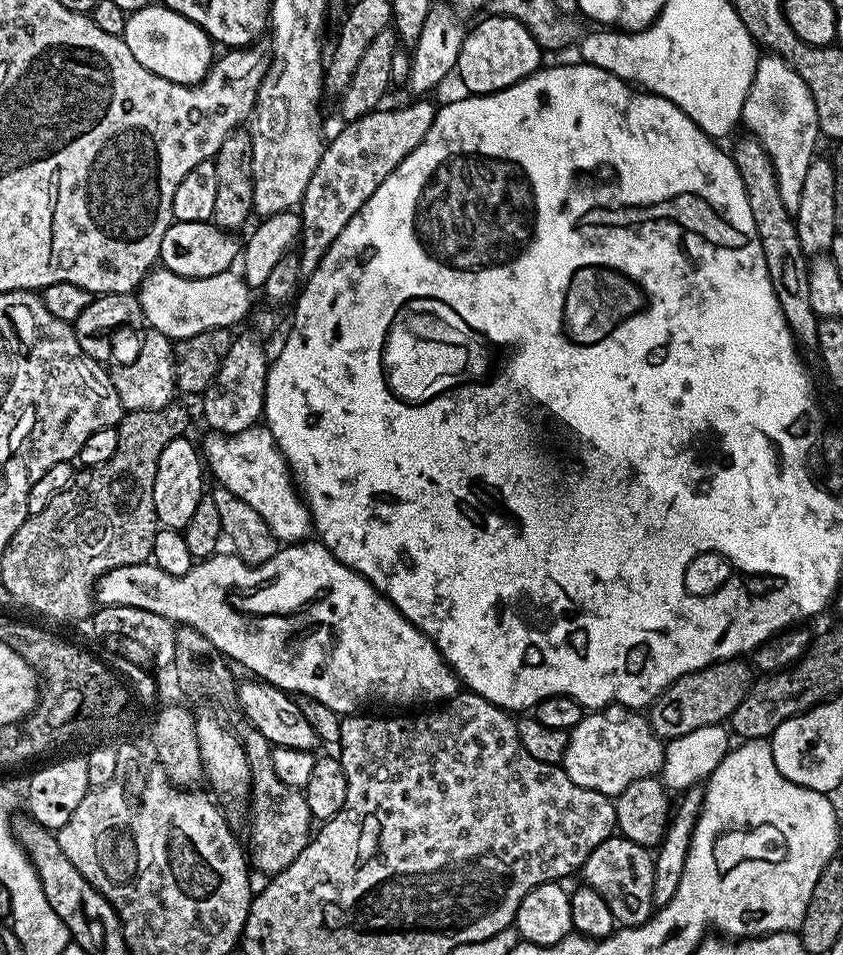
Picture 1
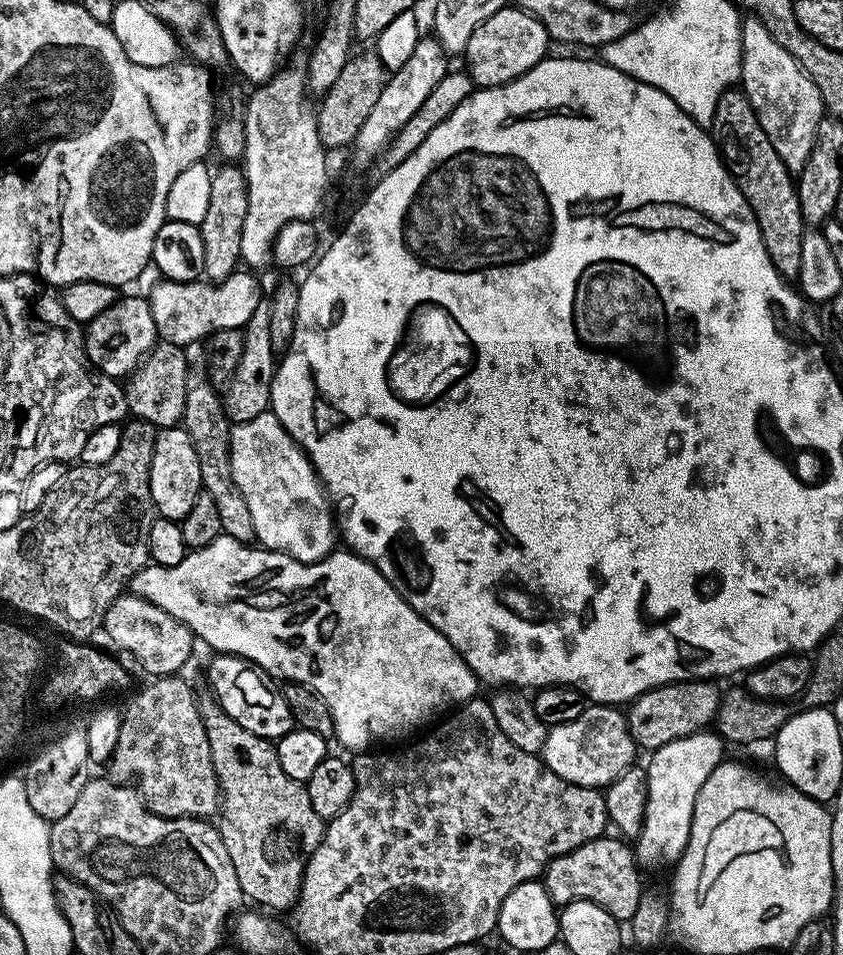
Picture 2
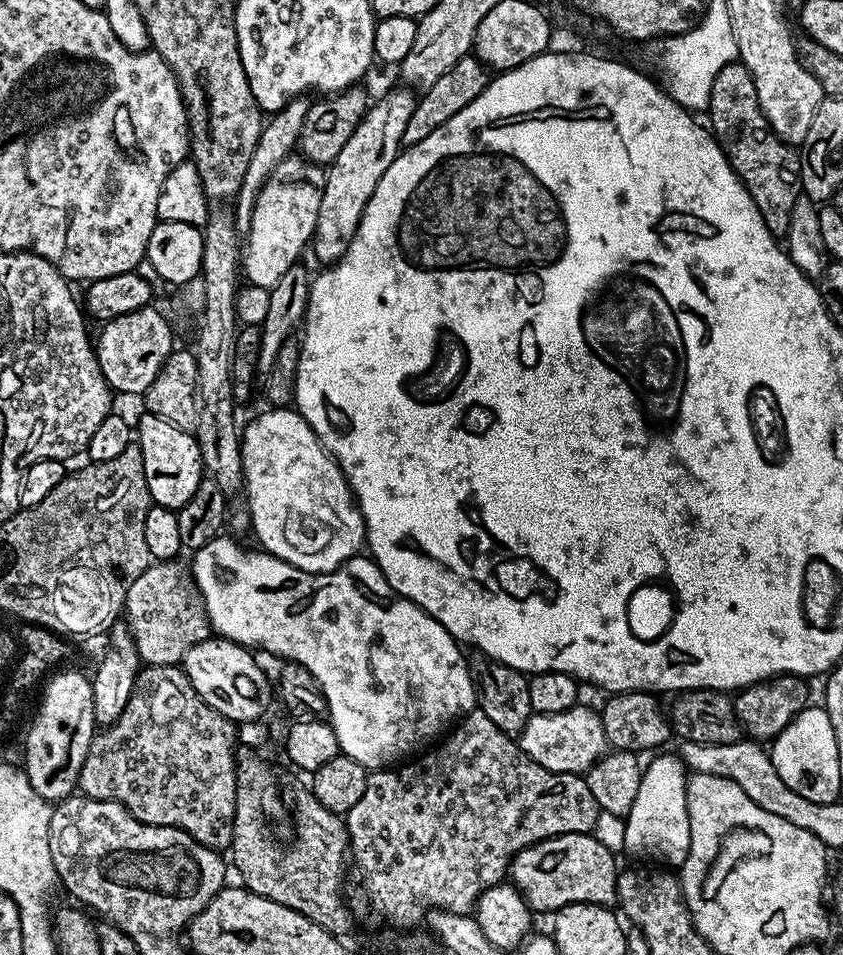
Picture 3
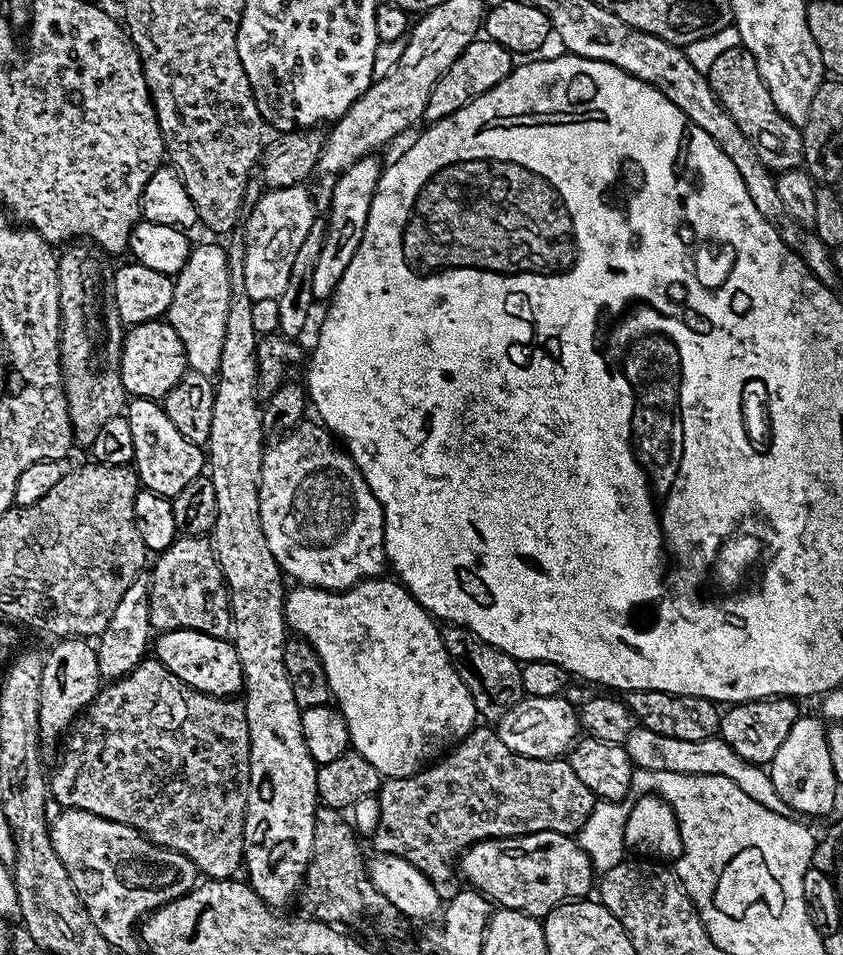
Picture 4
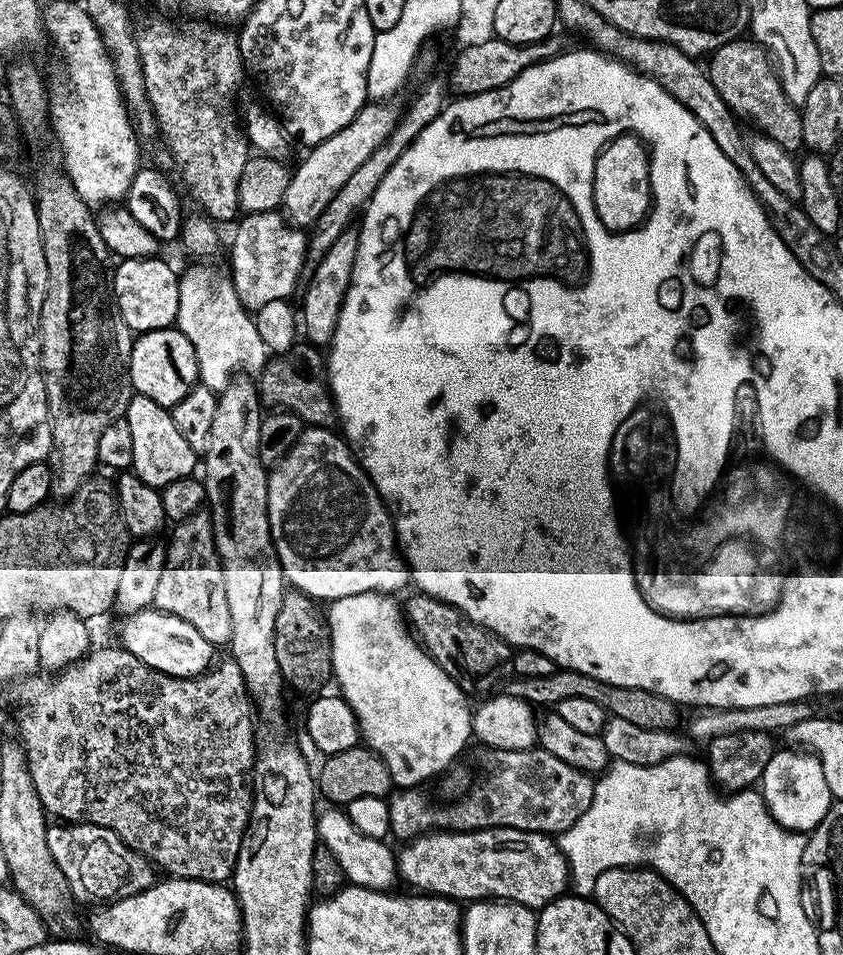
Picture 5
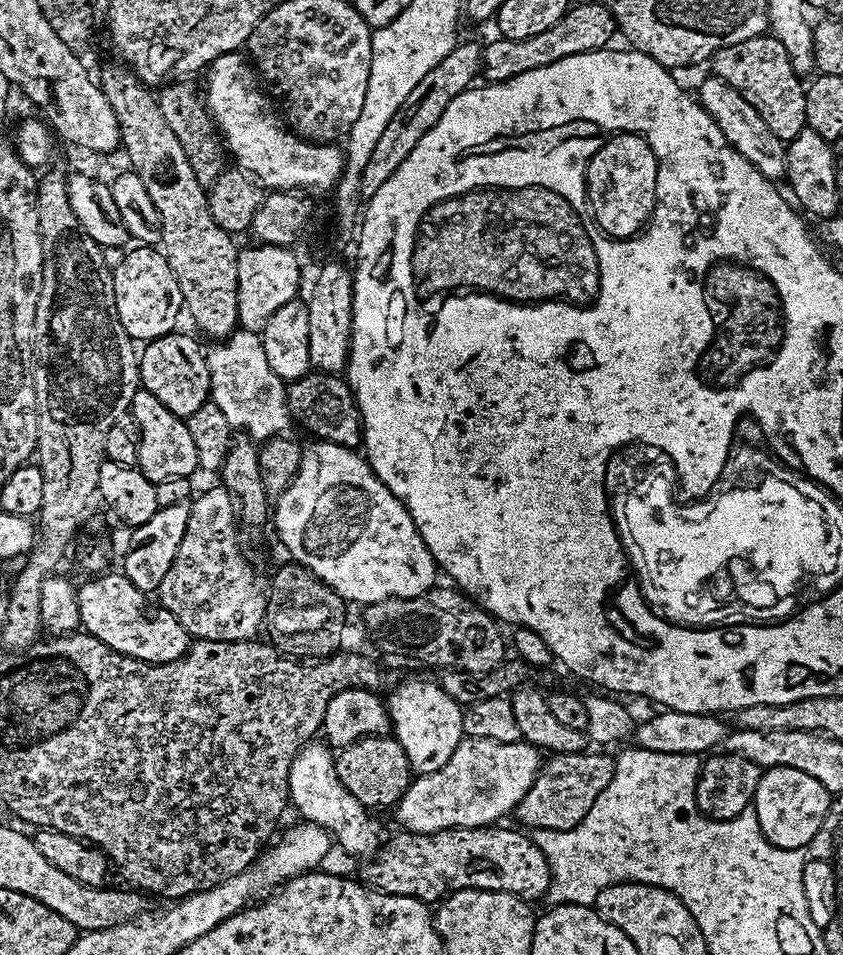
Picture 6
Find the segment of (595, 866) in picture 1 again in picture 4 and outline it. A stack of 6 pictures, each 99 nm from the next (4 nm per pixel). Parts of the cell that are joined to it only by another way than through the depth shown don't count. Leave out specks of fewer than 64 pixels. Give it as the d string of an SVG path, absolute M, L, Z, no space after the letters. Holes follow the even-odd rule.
M531 832L525 836L502 836L472 844L458 857L458 872L469 880L471 887L488 897L493 905L525 912L528 916L543 918L559 904L584 898L594 888L594 869L590 858L582 850L579 839L566 832Z

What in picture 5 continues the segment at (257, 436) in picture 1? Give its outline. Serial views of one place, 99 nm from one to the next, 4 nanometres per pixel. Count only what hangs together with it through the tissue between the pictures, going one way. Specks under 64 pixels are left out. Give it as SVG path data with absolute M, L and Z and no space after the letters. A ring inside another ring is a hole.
M305 427L304 433L298 438L296 445L280 459L267 473L268 475L268 514L269 530L272 532L273 546L276 547L277 556L280 559L281 570L284 571L284 579L297 592L305 592L317 602L331 602L338 598L350 598L354 594L366 594L367 592L387 592L400 594L404 587L409 587L410 573L407 564L404 563L403 555L396 542L396 530L394 516L389 505L378 494L378 490L372 485L372 480L360 466L348 441L343 435L337 434L332 428Z

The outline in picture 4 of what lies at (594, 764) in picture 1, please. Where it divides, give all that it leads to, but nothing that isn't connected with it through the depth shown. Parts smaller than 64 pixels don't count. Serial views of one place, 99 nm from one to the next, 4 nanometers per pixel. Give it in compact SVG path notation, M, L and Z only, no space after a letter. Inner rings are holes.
M563 695L550 698L525 696L519 700L508 715L498 721L498 731L502 742L519 756L529 756L539 760L554 760L563 757L578 739L581 731L580 717L577 709L572 708Z

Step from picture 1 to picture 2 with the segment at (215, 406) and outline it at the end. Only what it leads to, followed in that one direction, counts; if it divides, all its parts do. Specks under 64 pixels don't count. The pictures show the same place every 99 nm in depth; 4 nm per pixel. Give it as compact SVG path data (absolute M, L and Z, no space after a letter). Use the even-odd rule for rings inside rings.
M261 302L258 310L250 314L250 322L244 325L244 345L242 358L234 370L231 380L227 381L223 389L225 414L232 424L250 422L250 418L258 418L258 414L269 411L272 402L272 383L276 377L278 354L273 350L270 342L270 306Z

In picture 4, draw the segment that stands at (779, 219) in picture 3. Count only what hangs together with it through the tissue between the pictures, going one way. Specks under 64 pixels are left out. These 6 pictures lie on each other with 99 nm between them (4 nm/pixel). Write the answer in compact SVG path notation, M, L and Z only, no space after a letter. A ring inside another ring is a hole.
M742 46L725 50L718 54L718 58L714 58L706 75L709 86L720 99L726 114L730 114L734 122L738 122L738 130L746 134L765 167L779 174L786 168L803 165L803 131L790 123L785 116L778 114L774 98L770 98L770 90L766 90L766 82L762 82L762 74L758 74L758 62L754 62L754 54L750 54Z

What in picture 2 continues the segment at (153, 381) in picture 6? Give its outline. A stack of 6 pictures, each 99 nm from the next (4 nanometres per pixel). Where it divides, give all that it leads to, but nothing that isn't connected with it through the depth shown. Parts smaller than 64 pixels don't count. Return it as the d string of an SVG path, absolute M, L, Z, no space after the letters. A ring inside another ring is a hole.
M121 295L109 308L102 310L98 318L94 318L87 324L84 333L84 349L88 361L93 368L113 378L131 376L156 343L158 337L154 326L154 314L143 295Z

